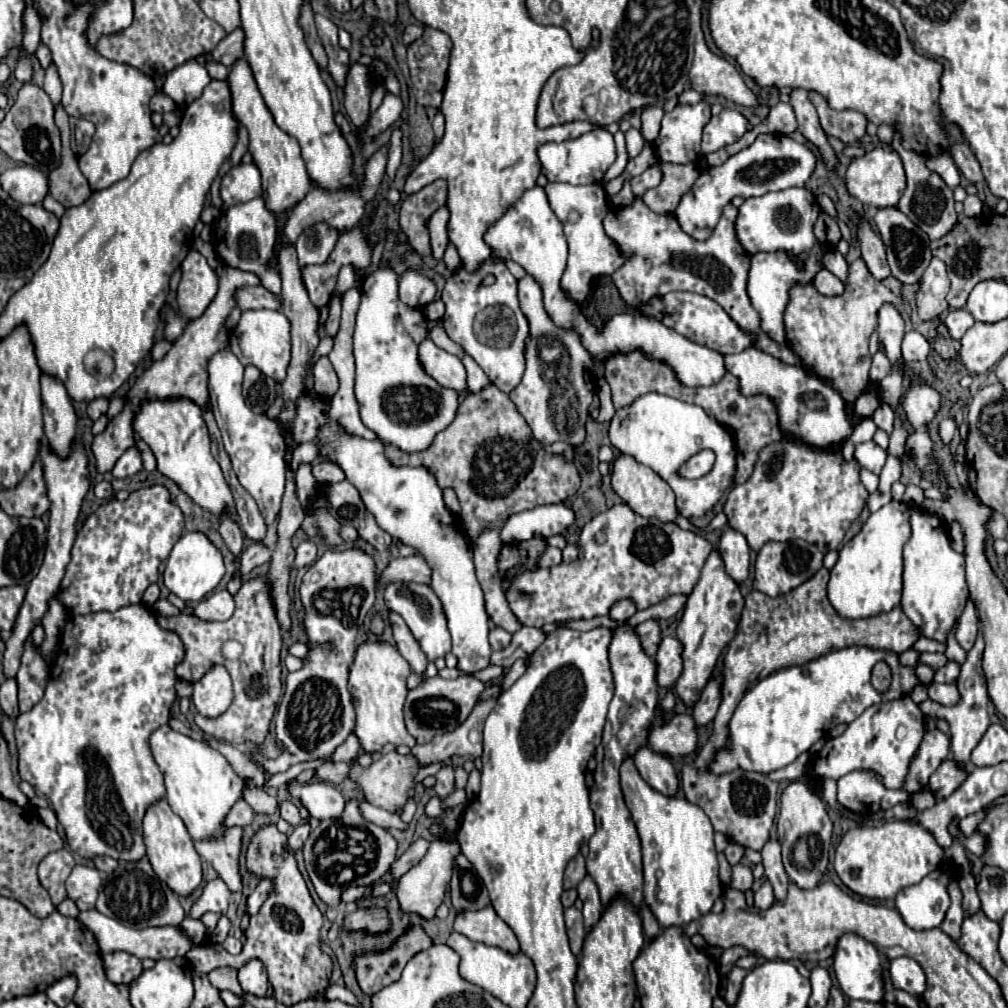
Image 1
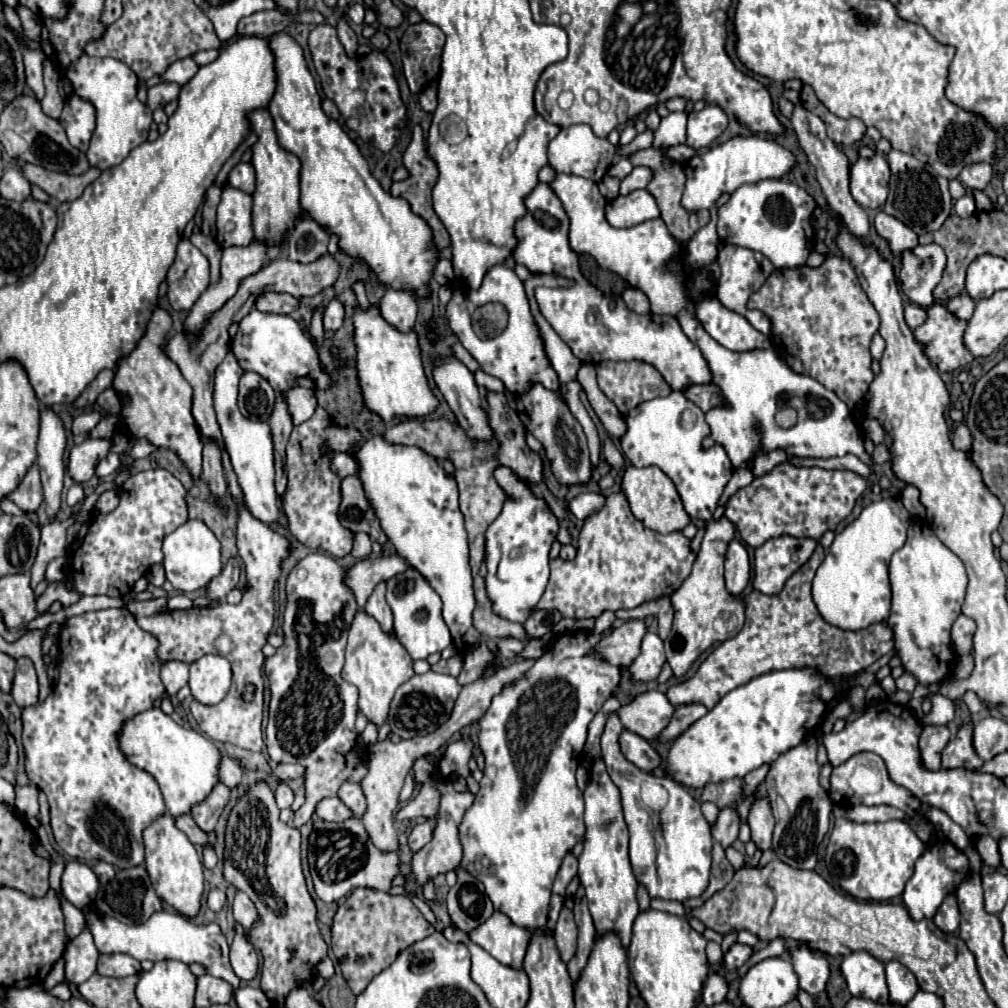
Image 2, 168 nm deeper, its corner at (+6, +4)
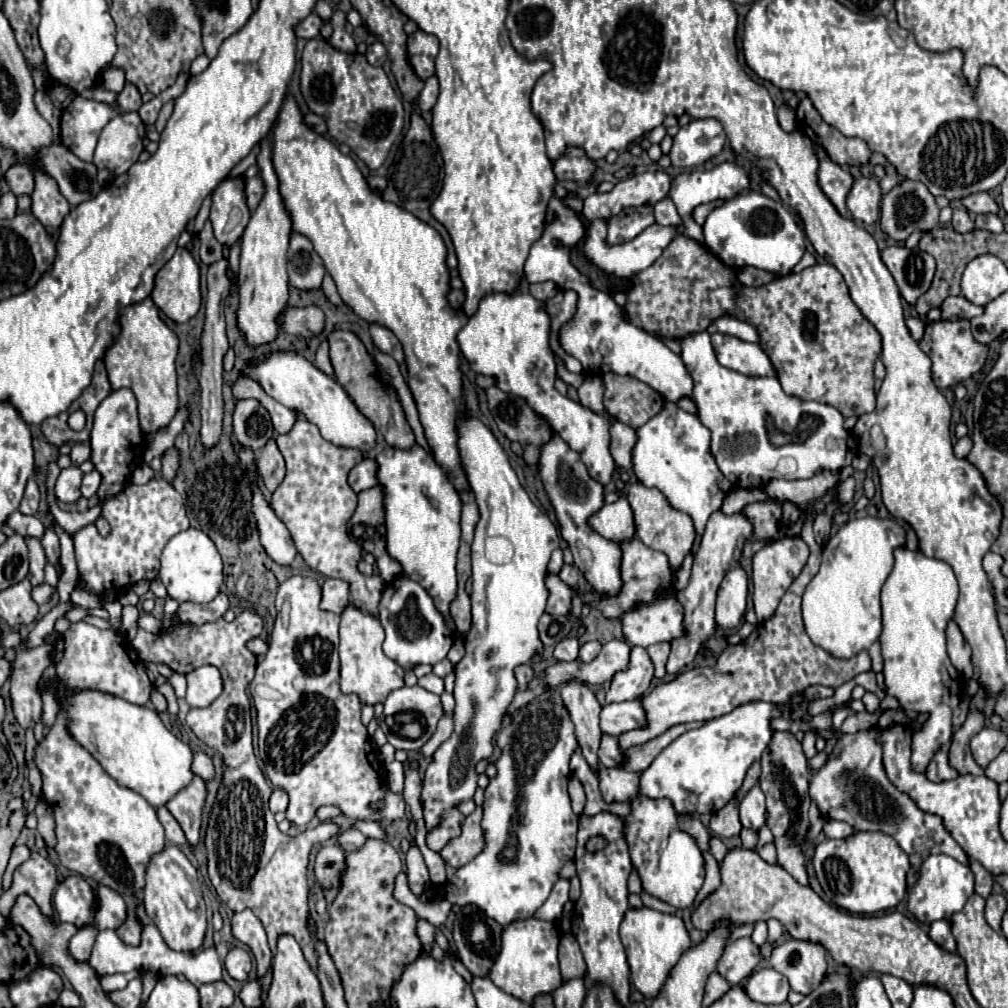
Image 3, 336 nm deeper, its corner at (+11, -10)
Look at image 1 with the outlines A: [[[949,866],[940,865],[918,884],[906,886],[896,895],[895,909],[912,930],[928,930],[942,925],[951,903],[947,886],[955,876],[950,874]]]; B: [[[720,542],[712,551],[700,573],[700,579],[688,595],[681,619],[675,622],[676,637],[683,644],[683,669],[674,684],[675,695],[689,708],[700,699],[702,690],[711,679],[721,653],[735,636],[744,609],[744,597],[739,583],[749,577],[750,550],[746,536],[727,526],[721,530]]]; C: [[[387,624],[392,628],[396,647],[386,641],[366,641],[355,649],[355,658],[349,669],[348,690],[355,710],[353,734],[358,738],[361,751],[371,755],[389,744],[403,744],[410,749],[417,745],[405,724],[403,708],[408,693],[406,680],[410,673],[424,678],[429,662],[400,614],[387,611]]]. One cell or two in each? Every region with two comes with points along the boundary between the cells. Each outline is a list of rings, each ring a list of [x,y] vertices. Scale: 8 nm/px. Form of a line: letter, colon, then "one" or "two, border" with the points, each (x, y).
A: one
B: two, border (716, 550), (723, 561), (725, 571), (738, 583)
C: two, border (396, 646), (397, 652), (409, 665), (411, 672)

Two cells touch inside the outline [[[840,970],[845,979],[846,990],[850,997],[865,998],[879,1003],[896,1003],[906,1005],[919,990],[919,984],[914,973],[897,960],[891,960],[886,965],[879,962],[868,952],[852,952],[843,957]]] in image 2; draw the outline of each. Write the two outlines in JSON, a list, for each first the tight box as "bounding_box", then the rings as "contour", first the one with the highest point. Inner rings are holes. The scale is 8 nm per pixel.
[{"bounding_box":[840,951,889,1003],"contour":[[[863,951],[843,957],[840,964],[850,997],[889,1003],[885,964]]]},{"bounding_box":[885,960,919,1005],"contour":[[[897,960],[885,965],[886,981],[889,988],[889,1003],[906,1005],[919,990],[914,973]]]}]

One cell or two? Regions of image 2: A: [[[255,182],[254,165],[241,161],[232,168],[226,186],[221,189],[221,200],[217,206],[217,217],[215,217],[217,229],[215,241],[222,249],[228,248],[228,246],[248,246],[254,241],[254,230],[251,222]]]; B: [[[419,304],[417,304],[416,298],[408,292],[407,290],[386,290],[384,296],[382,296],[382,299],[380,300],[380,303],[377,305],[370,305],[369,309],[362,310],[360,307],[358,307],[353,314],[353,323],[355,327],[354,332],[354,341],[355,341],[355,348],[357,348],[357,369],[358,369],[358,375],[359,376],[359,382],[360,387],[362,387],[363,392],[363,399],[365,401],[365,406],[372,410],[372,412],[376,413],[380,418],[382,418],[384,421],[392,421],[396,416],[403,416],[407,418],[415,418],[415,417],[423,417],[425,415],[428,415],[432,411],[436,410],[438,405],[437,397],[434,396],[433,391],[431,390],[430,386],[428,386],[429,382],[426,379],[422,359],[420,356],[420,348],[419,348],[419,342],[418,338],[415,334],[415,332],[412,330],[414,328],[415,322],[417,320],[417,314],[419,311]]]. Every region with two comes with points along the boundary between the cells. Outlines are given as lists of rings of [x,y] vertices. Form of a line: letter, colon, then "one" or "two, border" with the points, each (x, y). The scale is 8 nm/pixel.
A: two, border (226, 183), (239, 188), (252, 195)
B: two, border (378, 305), (379, 313), (391, 325), (398, 330), (412, 331)

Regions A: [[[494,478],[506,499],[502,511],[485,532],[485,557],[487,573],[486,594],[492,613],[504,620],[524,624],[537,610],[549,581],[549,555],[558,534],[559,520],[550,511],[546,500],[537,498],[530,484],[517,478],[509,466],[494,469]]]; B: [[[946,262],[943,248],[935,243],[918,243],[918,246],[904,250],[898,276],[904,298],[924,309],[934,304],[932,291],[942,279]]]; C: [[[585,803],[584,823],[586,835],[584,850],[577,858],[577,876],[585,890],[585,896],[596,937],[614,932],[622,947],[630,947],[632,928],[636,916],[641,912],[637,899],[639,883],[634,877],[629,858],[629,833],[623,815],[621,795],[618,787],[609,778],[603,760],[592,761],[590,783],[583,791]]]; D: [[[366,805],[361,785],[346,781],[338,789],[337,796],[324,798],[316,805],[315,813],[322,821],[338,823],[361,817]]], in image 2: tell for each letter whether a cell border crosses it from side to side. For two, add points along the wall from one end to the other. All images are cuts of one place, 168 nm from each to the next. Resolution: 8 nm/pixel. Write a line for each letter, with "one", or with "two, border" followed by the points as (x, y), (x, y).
A: one
B: one
C: one
D: two, border (336, 797), (346, 806), (355, 816)

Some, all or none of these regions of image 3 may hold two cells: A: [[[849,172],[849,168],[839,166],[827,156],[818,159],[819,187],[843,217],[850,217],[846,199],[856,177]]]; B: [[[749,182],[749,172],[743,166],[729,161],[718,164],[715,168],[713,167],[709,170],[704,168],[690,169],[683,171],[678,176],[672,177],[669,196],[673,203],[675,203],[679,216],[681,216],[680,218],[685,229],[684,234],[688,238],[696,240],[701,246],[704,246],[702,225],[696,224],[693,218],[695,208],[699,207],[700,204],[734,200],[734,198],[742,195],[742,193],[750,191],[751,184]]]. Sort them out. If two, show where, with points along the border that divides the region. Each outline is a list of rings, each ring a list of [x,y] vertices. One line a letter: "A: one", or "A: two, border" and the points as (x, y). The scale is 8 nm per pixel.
A: one
B: one

